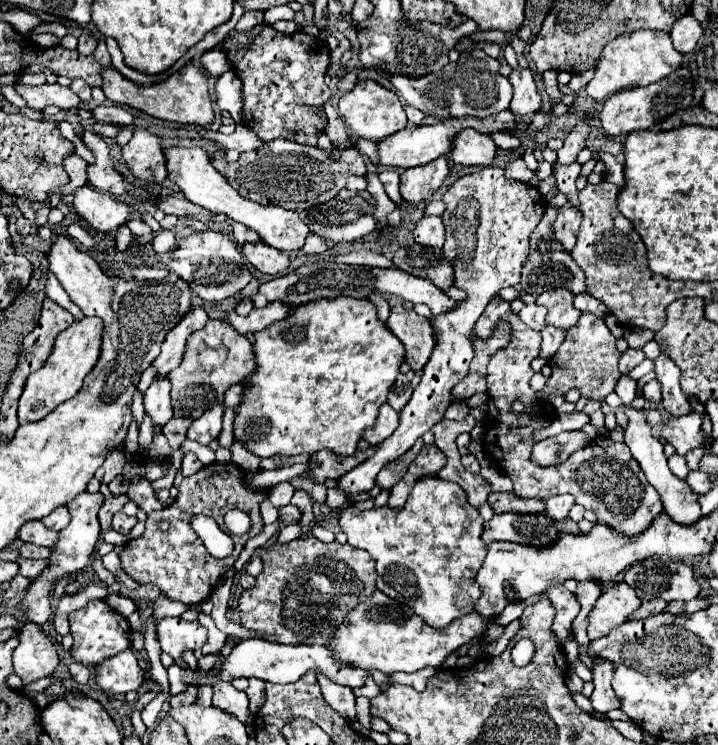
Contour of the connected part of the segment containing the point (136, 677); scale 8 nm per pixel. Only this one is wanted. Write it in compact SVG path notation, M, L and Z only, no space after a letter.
M132 649L122 651L116 659L106 659L96 665L96 685L106 695L124 695L128 691L138 691L144 683L144 671L138 667L138 661Z

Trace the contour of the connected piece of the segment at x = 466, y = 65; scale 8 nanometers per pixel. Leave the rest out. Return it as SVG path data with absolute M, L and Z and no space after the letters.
M474 47L466 53L460 53L458 61L450 61L436 75L428 75L424 79L408 79L406 75L392 75L388 79L396 93L412 107L420 109L432 117L478 117L486 119L504 109L508 109L512 101L512 85L500 75L500 61L490 59L482 49Z

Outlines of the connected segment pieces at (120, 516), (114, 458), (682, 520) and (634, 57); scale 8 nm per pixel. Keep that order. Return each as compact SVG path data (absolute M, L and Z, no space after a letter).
M120 511L120 513L116 513L114 519L112 519L112 529L118 531L118 533L122 533L122 535L126 535L136 523L138 523L136 517L128 517L128 515L124 515L124 513Z
M116 449L116 451L112 451L112 455L108 455L108 459L104 461L104 477L102 477L102 483L110 483L116 475L120 475L122 473L122 467L124 467L124 463L126 463L126 457L124 457L124 453L120 451L120 449Z
M624 409L624 413L630 417L630 423L628 427L624 429L624 443L630 447L630 453L632 457L638 461L640 469L644 471L648 483L658 491L660 499L662 499L662 505L664 505L664 511L668 513L668 517L674 521L674 523L680 523L680 525L694 525L700 517L702 517L702 511L700 511L700 505L698 505L698 495L688 487L686 481L680 481L668 467L668 459L664 455L663 443L660 443L654 435L652 435L652 429L650 425L646 423L646 415L644 409Z
M636 31L636 33L620 35L604 47L600 63L596 65L596 77L588 83L588 87L584 91L586 91L586 95L590 95L596 101L604 101L610 95L624 91L624 89L646 87L650 83L658 83L680 67L682 67L682 53L678 53L672 47L672 39L668 33Z

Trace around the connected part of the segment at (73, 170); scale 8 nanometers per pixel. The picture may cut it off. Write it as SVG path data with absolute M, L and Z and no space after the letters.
M70 155L66 157L68 161L64 163L64 167L68 169L68 175L70 175L70 183L60 187L60 195L62 197L68 197L72 195L78 187L82 187L86 183L86 161L82 161L78 155Z

